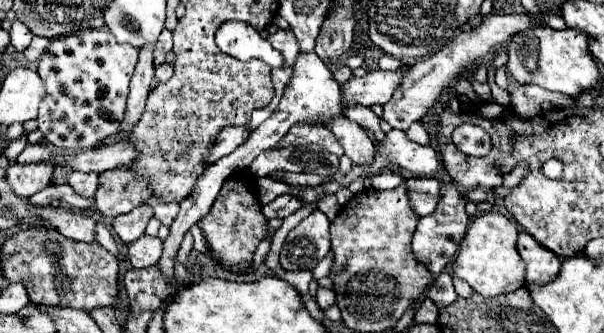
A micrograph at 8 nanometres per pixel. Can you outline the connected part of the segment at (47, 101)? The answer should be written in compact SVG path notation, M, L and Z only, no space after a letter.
M82 29L50 39L44 57L38 61L46 97L40 103L36 121L44 139L58 149L78 151L96 147L96 143L114 135L124 119L128 83L136 61L138 51L118 43L110 31Z

